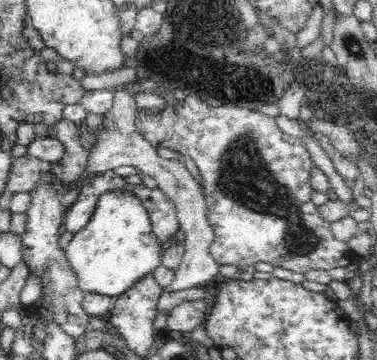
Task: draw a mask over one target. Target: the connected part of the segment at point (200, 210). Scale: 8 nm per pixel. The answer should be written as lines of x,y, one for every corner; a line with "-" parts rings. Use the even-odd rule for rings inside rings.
120,87
115,89
113,105
108,110
104,118
102,128
96,128
92,132
92,137
96,139
96,144
88,152
86,171
80,179
73,181
71,185
78,185
87,182
87,175
115,170
119,167
132,166
136,171
152,177
158,183
158,189
164,191
164,195
175,205
177,218
180,224
180,231
183,234
184,256
175,272
173,281
164,289
166,291
181,291
187,288
202,286
206,281
212,281
218,274
220,265
214,261
210,255
210,246
216,236
208,223
205,196
201,191
201,186
194,180
184,161
177,159
166,159
158,155
157,148
152,146
136,130
136,113
139,108
132,96
132,92
126,92

